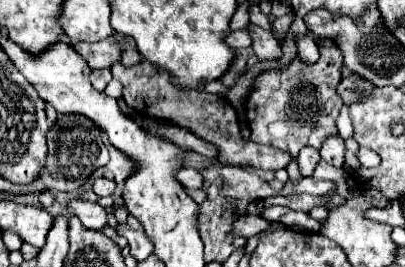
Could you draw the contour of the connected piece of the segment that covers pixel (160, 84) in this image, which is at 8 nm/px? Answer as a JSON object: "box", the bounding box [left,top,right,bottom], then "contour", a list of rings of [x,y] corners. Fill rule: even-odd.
{"box":[112,61,292,171],"contour":[[[140,61],[132,67],[124,67],[122,63],[114,63],[112,75],[114,75],[114,79],[118,79],[124,85],[122,97],[134,111],[138,111],[142,115],[146,113],[146,115],[152,115],[156,119],[164,119],[164,121],[170,121],[174,125],[190,129],[198,137],[214,143],[220,149],[218,159],[224,163],[248,165],[254,169],[274,171],[274,169],[284,169],[292,161],[292,155],[282,151],[282,149],[266,147],[266,145],[260,145],[254,141],[244,141],[240,135],[240,125],[234,121],[234,107],[222,95],[210,95],[210,93],[202,93],[196,89],[178,87],[174,83],[174,77],[168,71],[158,71],[150,61]]]}

